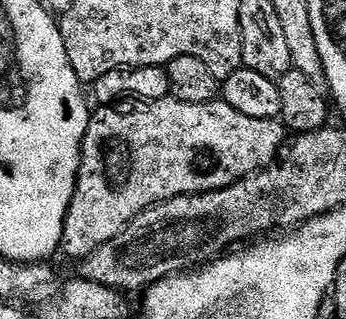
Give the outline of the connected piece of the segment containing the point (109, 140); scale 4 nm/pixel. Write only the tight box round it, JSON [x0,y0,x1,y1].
[60,97,286,261]

